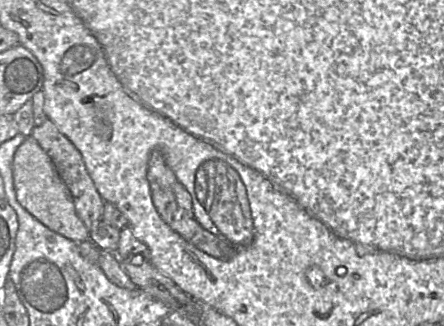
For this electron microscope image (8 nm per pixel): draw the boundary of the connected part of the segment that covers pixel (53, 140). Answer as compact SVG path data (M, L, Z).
M47 119L41 125L35 126L30 137L33 137L51 158L61 179L72 195L78 216L90 231L90 229L94 228L98 222L102 220L105 201L97 191L86 169L81 153L72 142L59 131L57 126L50 119Z

